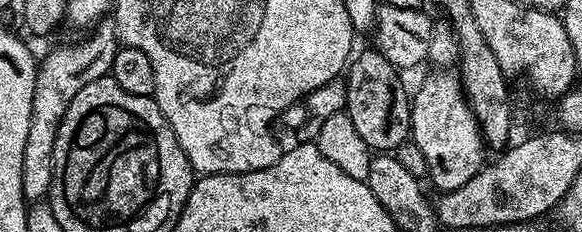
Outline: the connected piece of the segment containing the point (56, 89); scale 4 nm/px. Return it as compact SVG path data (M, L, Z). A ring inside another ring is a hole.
M102 20L92 32L82 37L85 37L82 41L73 41L70 45L51 50L39 61L35 95L31 99L31 127L27 127L27 147L23 147L23 195L29 203L46 200L53 188L55 139L71 99L75 99L87 83L110 76L113 67L113 56L117 54L119 42L117 27L112 20Z

